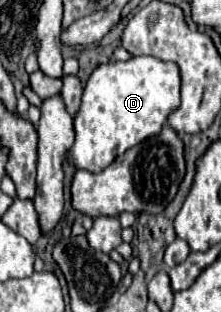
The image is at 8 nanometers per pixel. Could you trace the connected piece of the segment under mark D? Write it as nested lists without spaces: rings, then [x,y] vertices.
[[[151,55],[97,65],[87,79],[81,107],[73,119],[75,143],[67,157],[77,169],[101,173],[115,157],[161,131],[167,115],[181,103],[179,87],[179,67]]]

